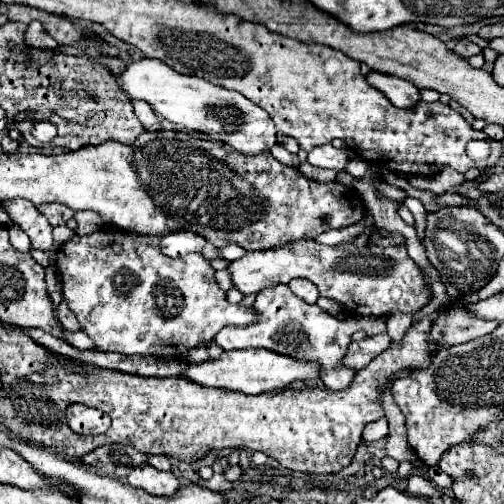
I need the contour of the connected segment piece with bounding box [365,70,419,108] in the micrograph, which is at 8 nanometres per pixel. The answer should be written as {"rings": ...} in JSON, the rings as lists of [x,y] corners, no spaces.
{"rings":[[[373,70],[365,78],[369,84],[373,84],[373,88],[383,92],[397,108],[411,108],[419,102],[419,90],[403,78],[373,72]]]}

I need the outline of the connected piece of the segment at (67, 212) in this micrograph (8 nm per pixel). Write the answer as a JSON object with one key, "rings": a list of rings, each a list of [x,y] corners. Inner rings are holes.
{"rings":[[[43,204],[43,206],[39,206],[39,212],[45,214],[45,218],[49,220],[51,226],[67,224],[67,220],[73,218],[73,210],[65,208],[63,204]]]}

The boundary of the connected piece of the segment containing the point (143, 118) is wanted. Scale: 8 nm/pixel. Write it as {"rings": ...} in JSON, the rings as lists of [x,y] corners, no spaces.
{"rings":[[[133,102],[133,108],[135,108],[135,116],[137,116],[139,122],[145,126],[145,130],[161,130],[161,124],[157,122],[157,116],[155,116],[153,110],[149,108],[149,104]]]}

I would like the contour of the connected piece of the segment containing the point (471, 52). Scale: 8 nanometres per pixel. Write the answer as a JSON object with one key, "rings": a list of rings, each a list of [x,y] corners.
{"rings":[[[461,40],[461,42],[455,44],[453,52],[457,52],[457,54],[463,56],[463,58],[471,58],[471,56],[475,56],[475,54],[481,54],[483,50],[481,50],[477,44],[469,42],[469,40]]]}

